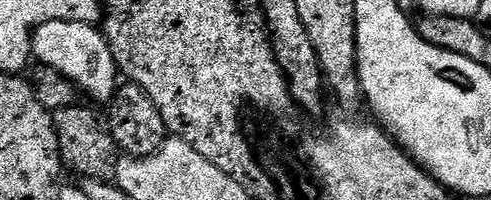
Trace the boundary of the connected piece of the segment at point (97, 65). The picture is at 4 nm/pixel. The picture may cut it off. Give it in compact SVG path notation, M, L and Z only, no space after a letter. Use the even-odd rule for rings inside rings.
M53 21L50 32L52 37L44 37L37 43L35 60L58 71L77 90L85 89L94 100L111 102L118 88L118 70L103 32L87 21Z

